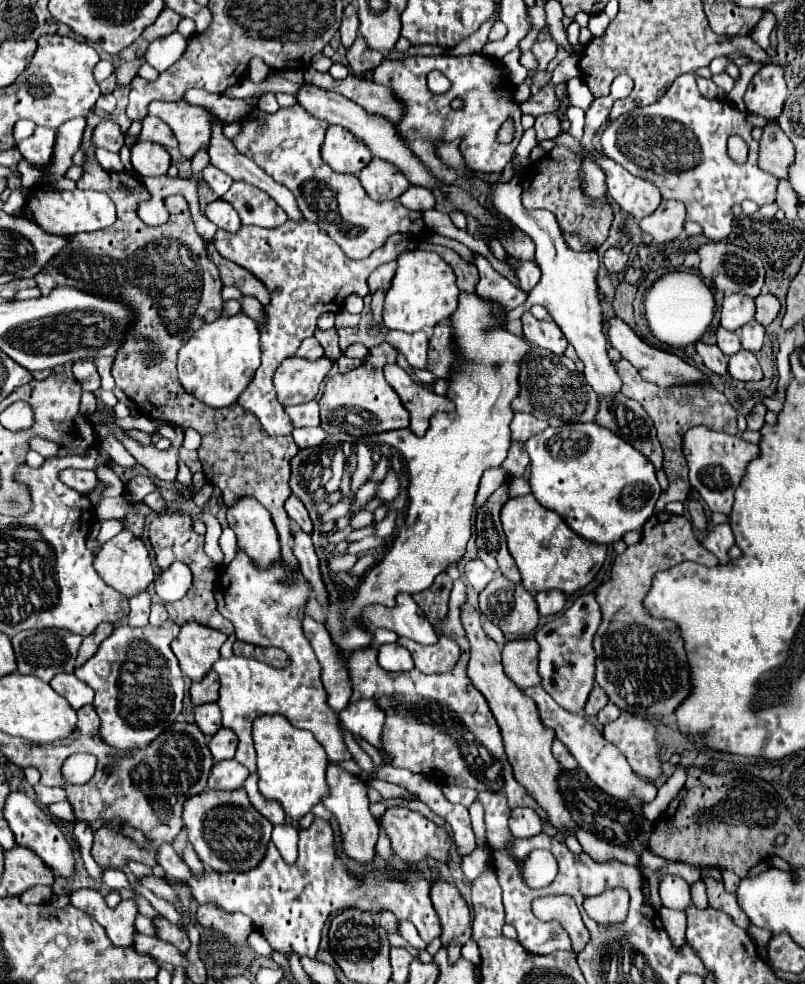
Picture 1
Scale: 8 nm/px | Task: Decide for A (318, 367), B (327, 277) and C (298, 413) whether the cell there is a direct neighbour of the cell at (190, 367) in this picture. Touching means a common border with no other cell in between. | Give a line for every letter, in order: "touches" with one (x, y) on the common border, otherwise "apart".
A: apart
B: touches (258, 366)
C: apart

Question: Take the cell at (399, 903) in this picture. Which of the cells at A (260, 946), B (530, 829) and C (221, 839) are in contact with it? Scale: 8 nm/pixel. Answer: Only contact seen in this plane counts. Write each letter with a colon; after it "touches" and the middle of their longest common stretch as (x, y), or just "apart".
A: touches (265, 938)
B: apart
C: touches (241, 871)

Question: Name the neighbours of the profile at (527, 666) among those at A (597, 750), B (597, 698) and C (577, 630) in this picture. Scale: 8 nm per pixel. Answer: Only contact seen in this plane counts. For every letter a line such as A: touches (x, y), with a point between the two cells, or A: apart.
A: touches (531, 686)
B: apart
C: touches (536, 658)

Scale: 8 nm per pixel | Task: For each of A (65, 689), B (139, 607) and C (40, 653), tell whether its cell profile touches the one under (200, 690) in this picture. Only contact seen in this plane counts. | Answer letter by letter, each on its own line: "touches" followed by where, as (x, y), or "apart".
A: apart
B: apart
C: apart

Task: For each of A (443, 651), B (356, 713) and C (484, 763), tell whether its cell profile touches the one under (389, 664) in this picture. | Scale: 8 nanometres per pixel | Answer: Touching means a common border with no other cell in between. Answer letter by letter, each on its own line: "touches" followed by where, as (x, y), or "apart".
A: touches (408, 651)
B: apart
C: touches (389, 670)

